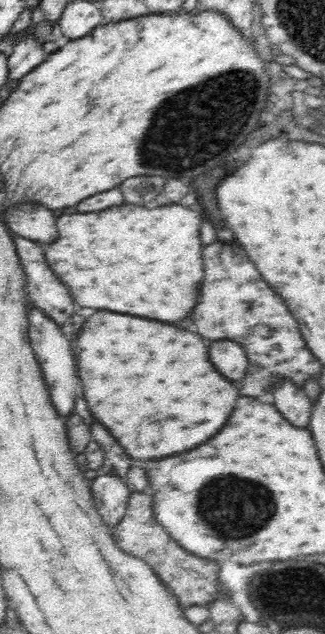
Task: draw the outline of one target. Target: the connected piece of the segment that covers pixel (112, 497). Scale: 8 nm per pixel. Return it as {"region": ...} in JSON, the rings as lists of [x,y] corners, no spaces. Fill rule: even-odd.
{"region":[[[103,473],[90,481],[90,488],[103,520],[111,526],[119,523],[132,492],[126,478],[115,473]]]}

